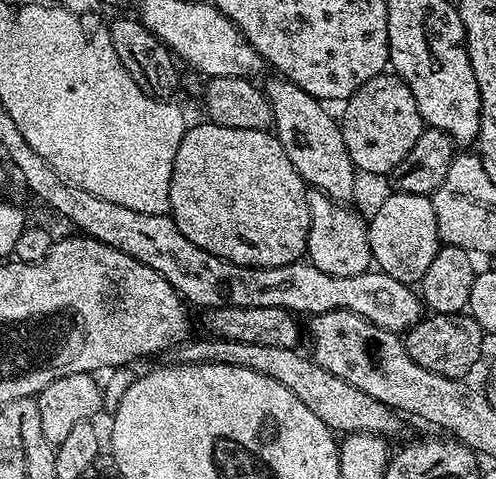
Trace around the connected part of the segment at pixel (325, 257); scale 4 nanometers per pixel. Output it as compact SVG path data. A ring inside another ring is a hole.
M318 191L308 192L309 239L306 260L325 275L361 275L372 268L371 248L367 238L367 221L359 218L346 204L334 201Z

